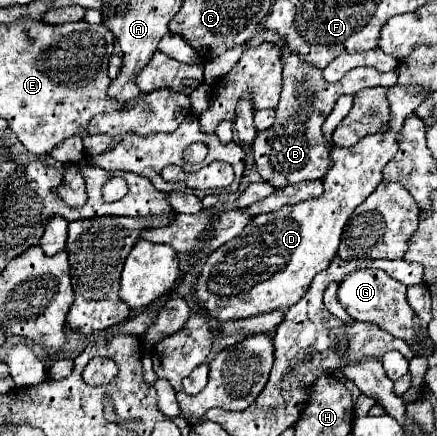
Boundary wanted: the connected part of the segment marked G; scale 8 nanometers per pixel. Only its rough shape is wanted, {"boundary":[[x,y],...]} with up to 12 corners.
{"boundary":[[363,268],[339,284],[353,320],[419,346],[407,286]]}

